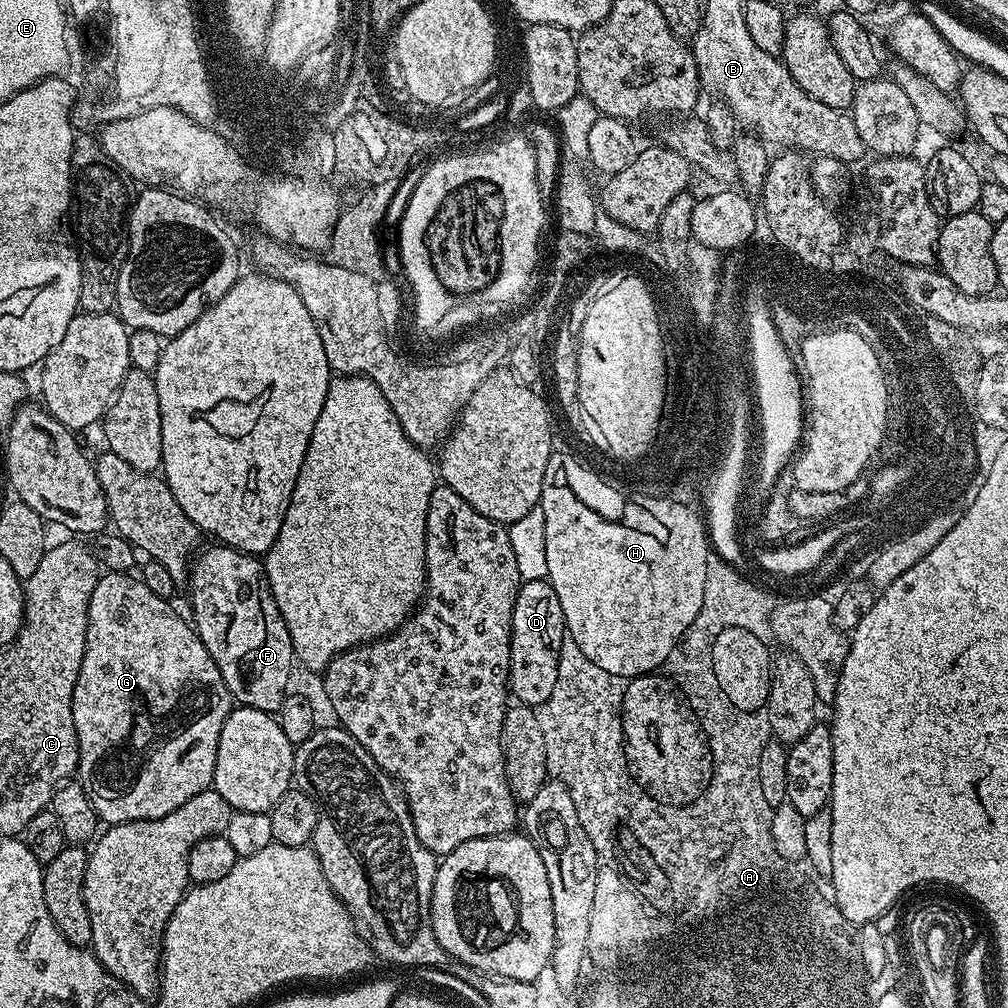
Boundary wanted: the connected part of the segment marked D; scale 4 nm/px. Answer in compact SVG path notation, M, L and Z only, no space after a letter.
M547 579L525 580L520 585L510 638L510 666L508 667L508 690L519 703L544 700L551 692L555 680L555 648L559 638L565 638L566 630L560 626L558 597L546 586Z

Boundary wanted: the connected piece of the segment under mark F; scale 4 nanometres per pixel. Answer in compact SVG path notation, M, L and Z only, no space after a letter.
M216 542L211 546L213 548L205 547L195 557L190 568L187 587L192 588L191 623L198 638L202 638L202 646L210 650L210 658L214 658L214 666L218 666L233 701L245 708L279 713L282 702L290 694L288 683L292 680L294 653L290 630L286 630L278 602L274 602L274 594L268 588L263 563L255 555L240 552L227 544Z

